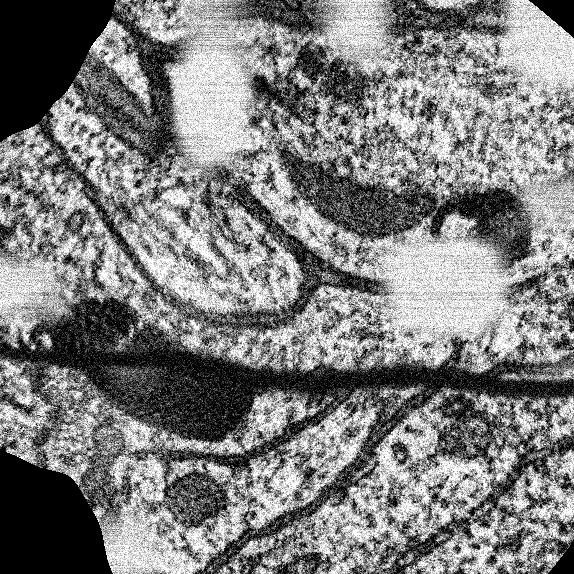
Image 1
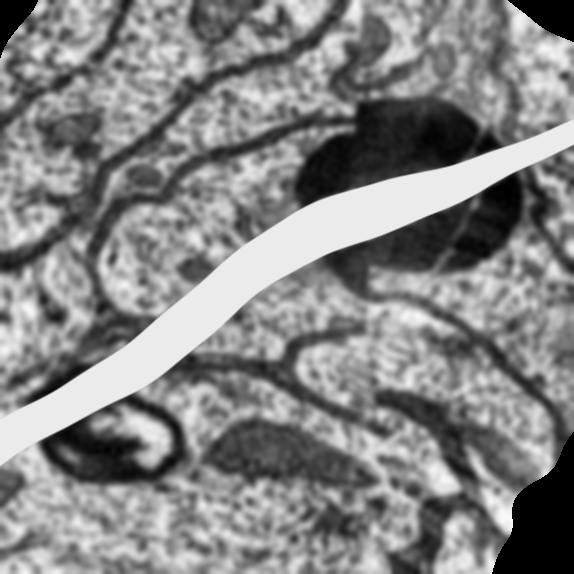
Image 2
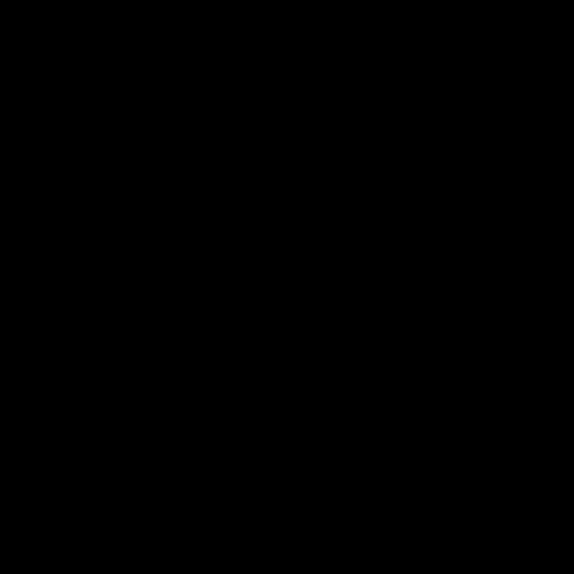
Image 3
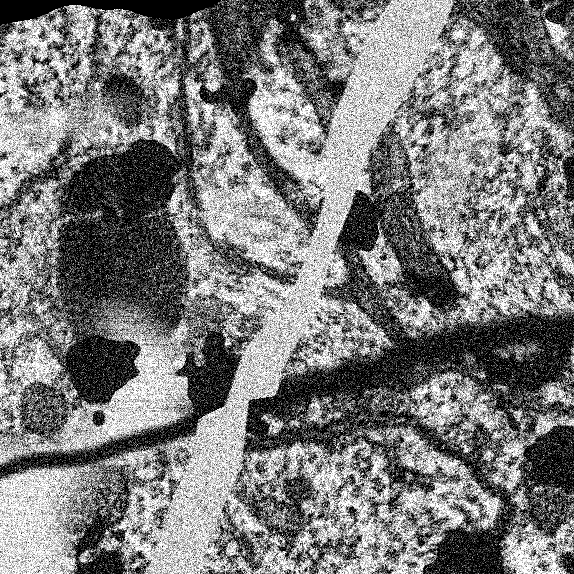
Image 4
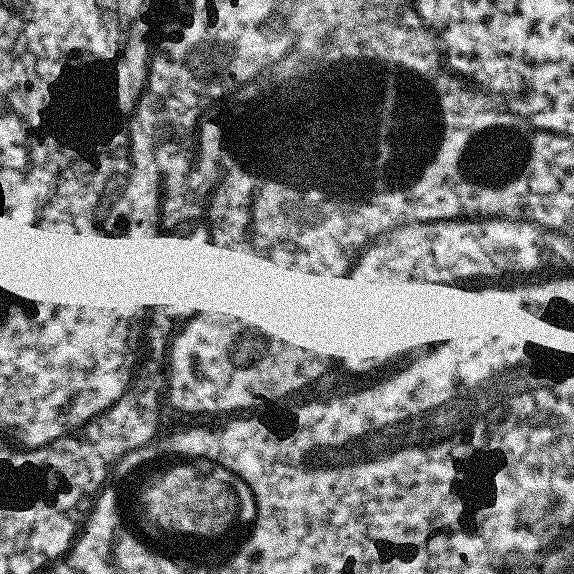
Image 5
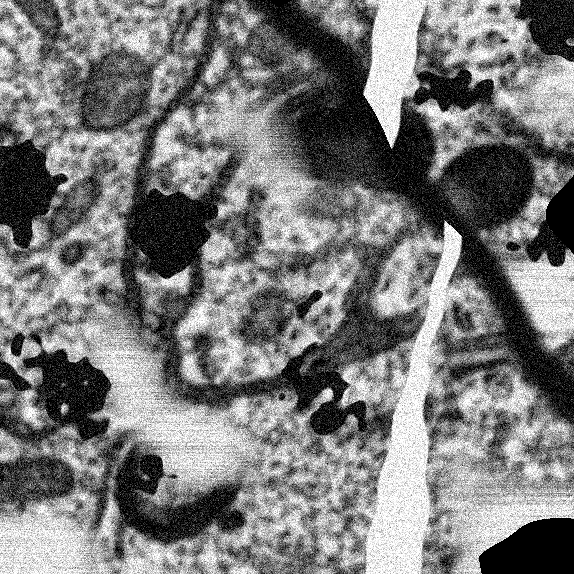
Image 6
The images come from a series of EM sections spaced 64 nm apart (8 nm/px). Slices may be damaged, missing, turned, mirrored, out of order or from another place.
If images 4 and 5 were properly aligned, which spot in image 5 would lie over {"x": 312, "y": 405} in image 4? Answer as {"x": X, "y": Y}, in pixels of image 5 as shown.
{"x": 161, "y": 309}

